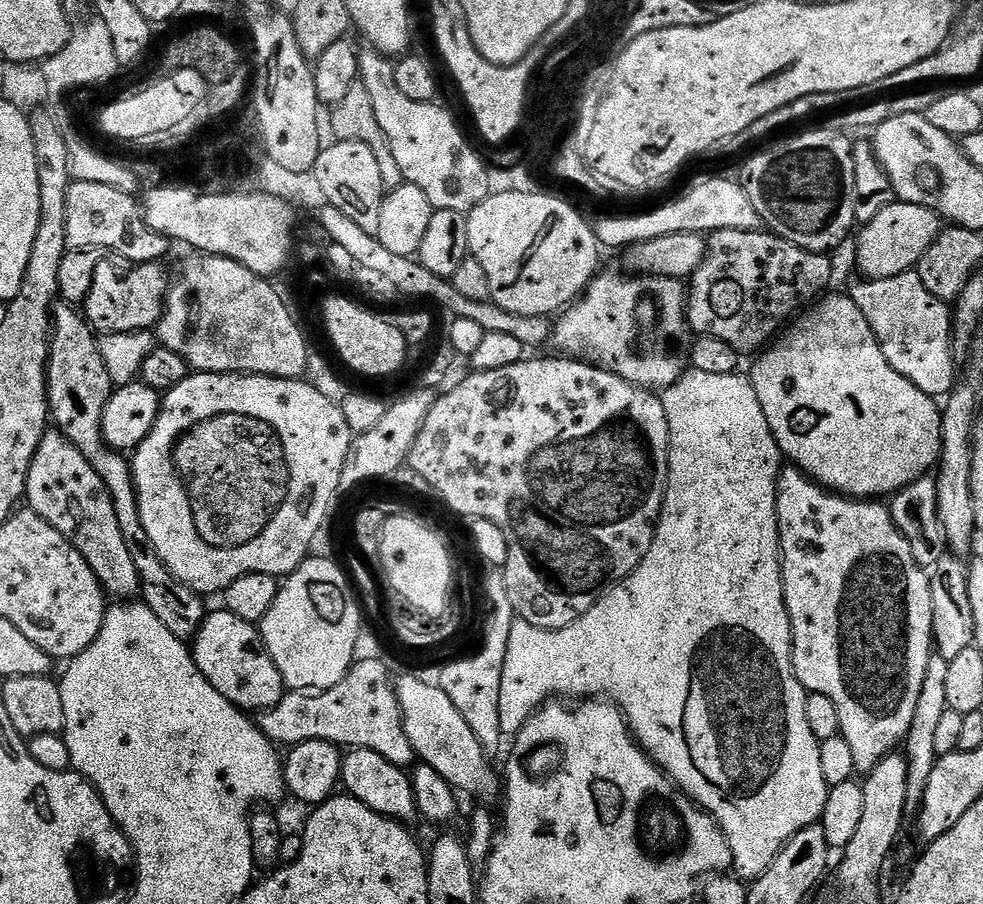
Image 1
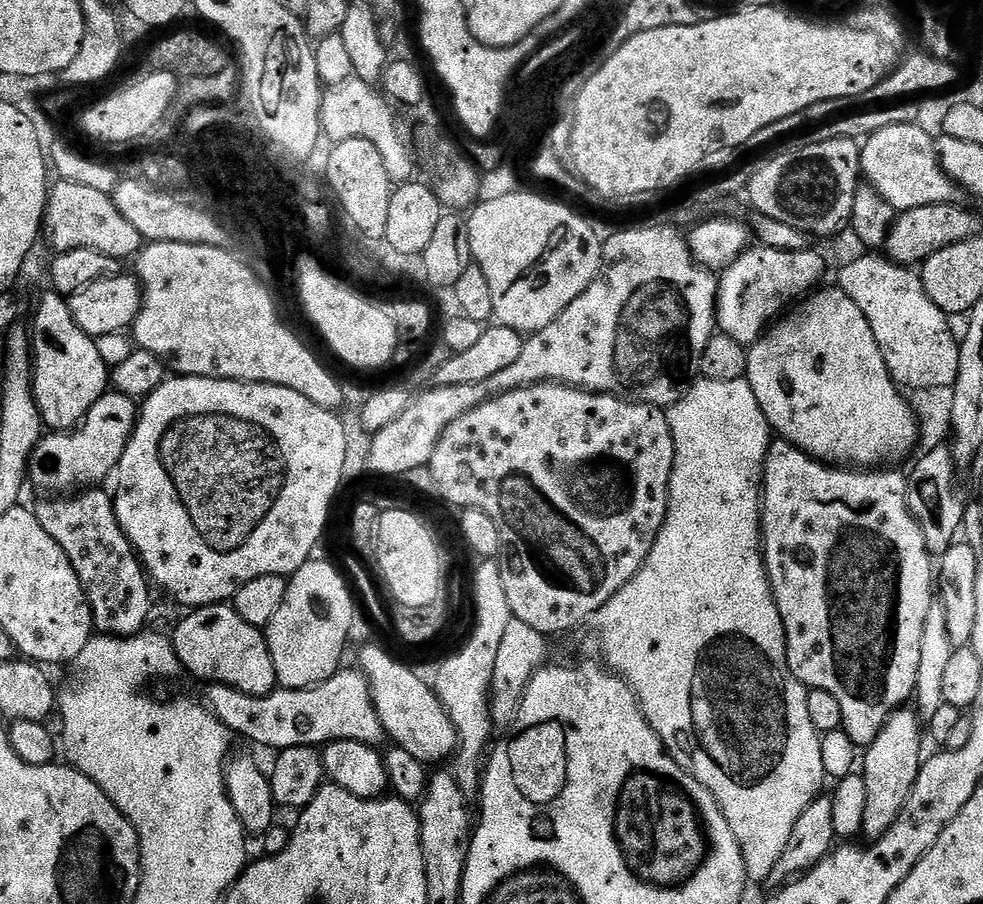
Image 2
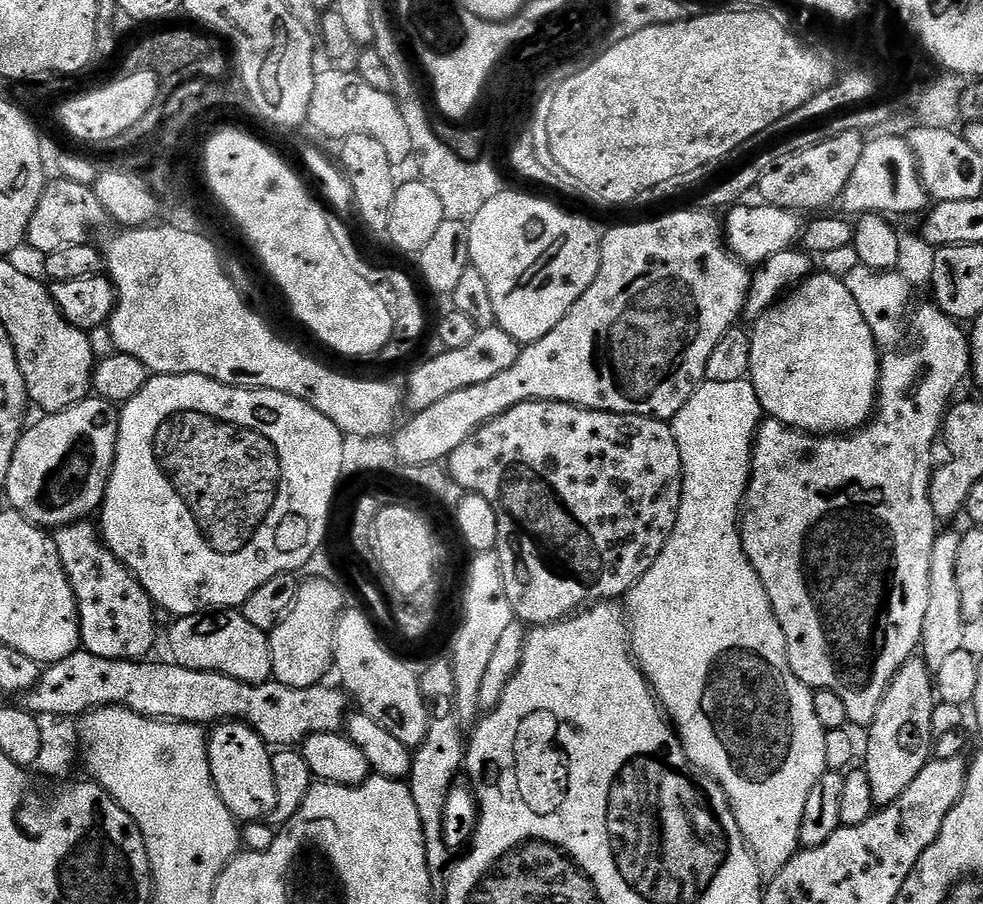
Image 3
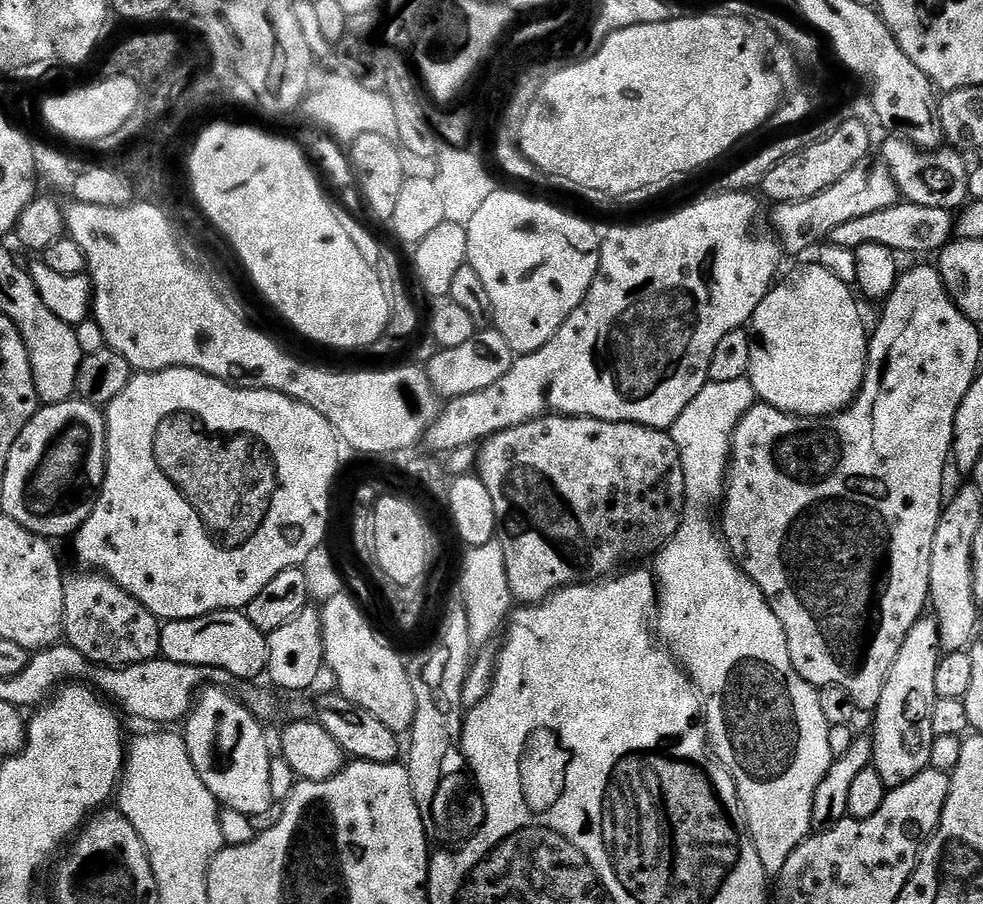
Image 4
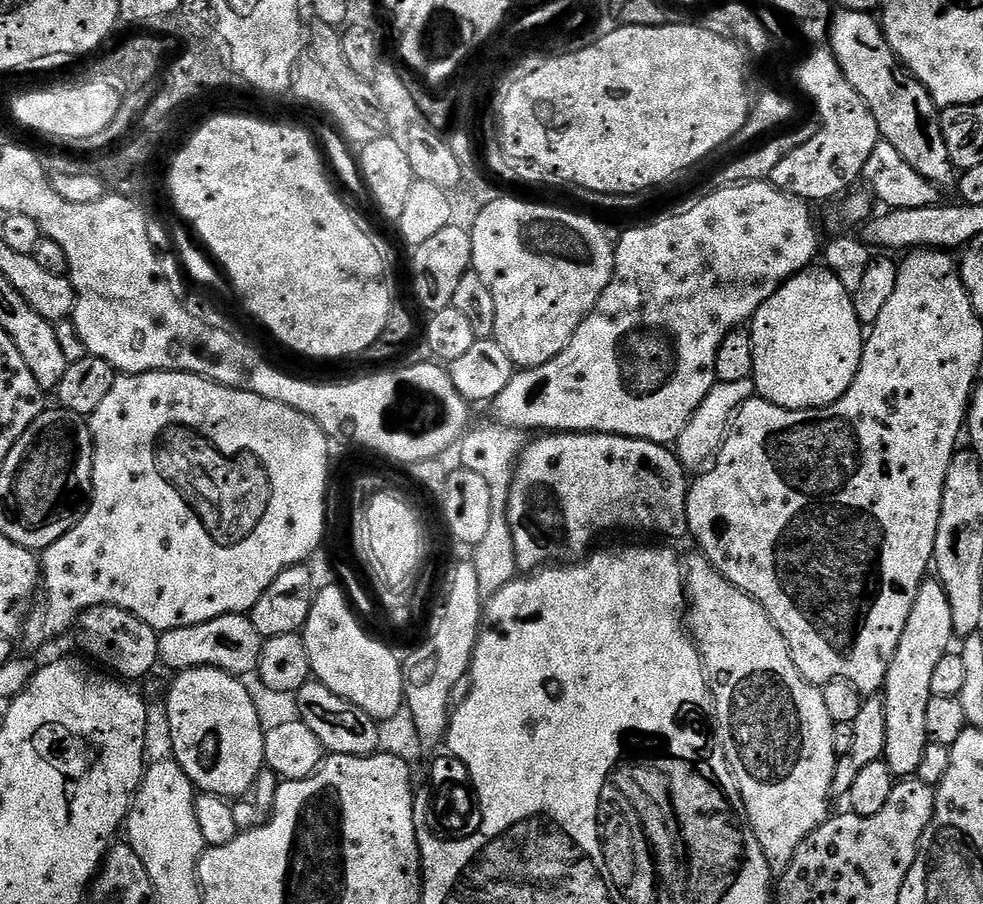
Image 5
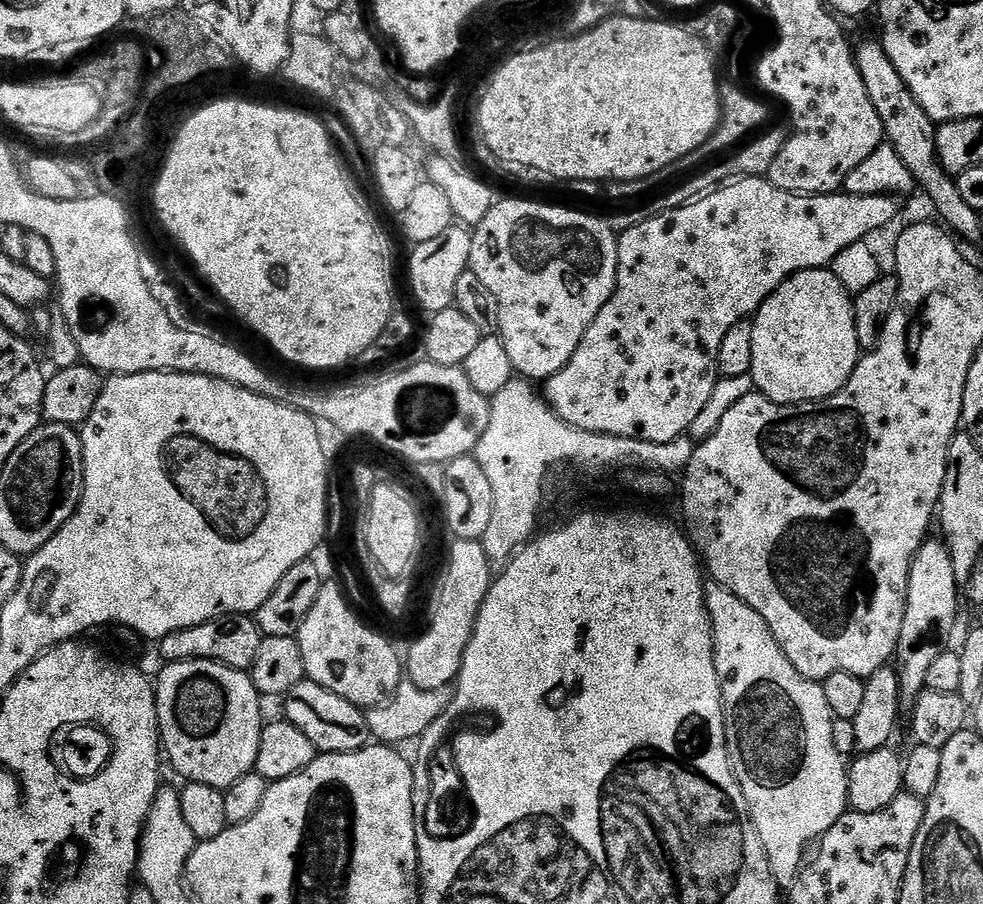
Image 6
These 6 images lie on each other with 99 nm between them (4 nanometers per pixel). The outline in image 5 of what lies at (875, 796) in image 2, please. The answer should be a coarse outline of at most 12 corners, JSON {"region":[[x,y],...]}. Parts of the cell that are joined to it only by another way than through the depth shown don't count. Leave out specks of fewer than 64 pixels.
{"region":[[925,579],[882,689],[883,759],[915,777],[926,706],[953,647],[950,598]]}

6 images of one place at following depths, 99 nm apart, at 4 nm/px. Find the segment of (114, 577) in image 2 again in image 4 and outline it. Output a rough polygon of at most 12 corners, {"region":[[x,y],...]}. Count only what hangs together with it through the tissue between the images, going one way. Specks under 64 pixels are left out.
{"region":[[107,578],[64,581],[63,639],[91,664],[160,656],[161,621]]}

